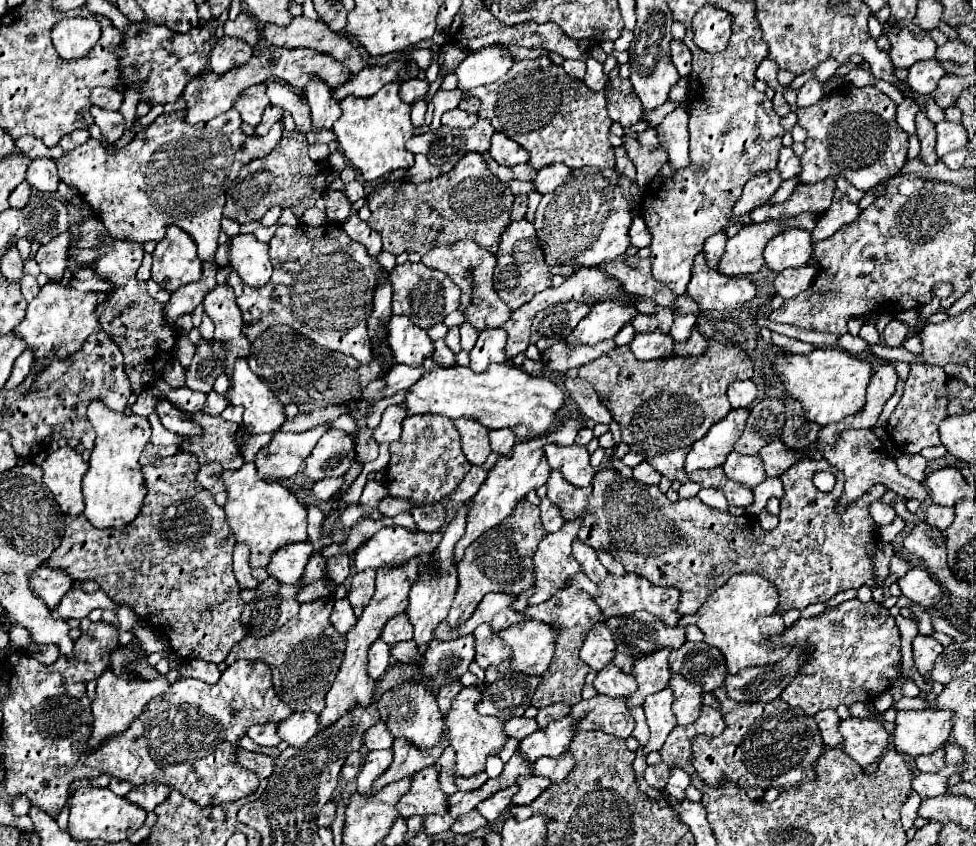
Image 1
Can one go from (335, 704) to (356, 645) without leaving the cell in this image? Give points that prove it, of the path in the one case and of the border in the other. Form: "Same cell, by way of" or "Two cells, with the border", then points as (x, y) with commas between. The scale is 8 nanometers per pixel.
Same cell, by way of (350, 652)

